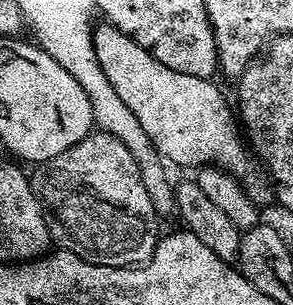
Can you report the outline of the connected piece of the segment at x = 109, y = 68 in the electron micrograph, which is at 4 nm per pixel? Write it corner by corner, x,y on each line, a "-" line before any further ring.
108,23
94,24
93,42
95,59
99,59
103,75
107,75
119,99
123,99
135,119
139,119
143,131
147,131
147,139
151,139
166,162
222,169
240,181
247,195
259,207
274,200
270,178
259,168
243,140
230,98
228,101
221,94
220,87
212,85
214,82
210,78
171,71
171,67
159,63
155,55
139,47
135,39
123,35
123,31

